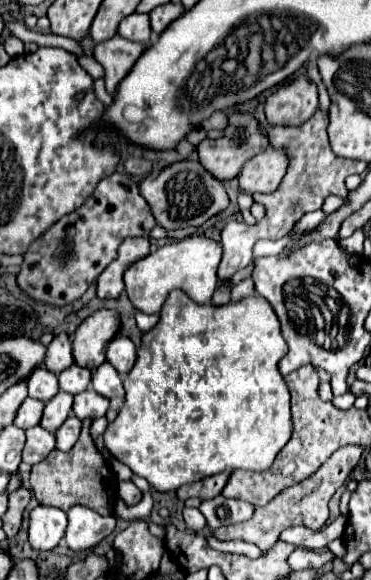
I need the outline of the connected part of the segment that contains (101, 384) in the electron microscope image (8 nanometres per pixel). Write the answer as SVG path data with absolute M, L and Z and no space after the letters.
M109 362L101 364L101 366L93 372L91 384L93 384L93 388L95 388L101 396L105 396L105 398L109 398L109 400L113 400L113 398L123 398L121 376L119 376L119 372L117 372Z

